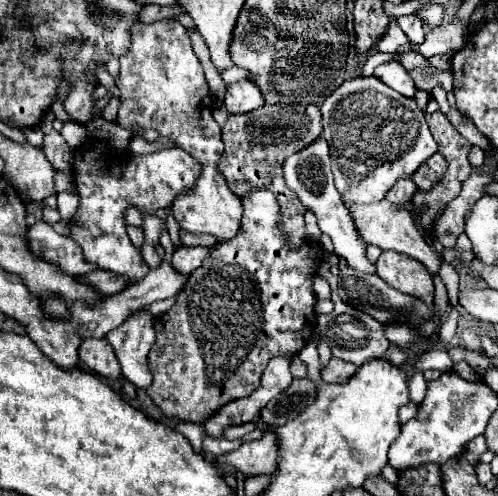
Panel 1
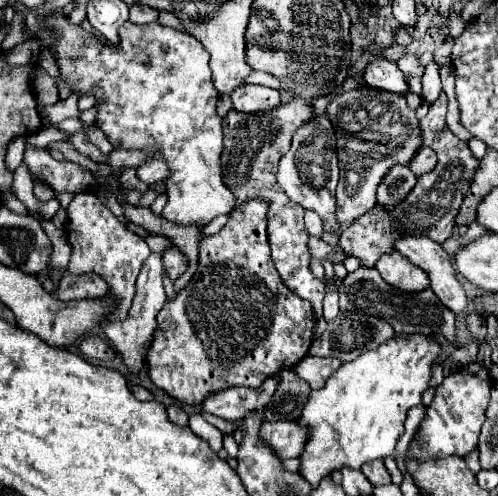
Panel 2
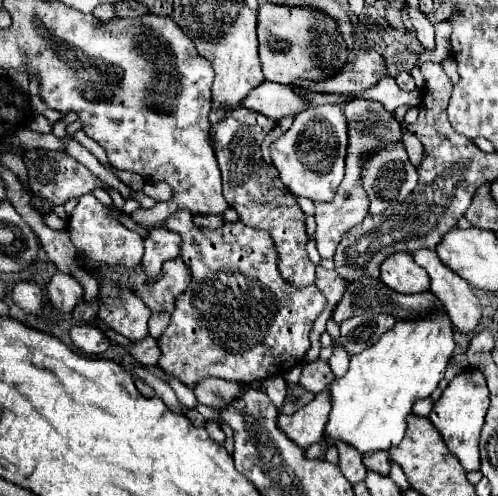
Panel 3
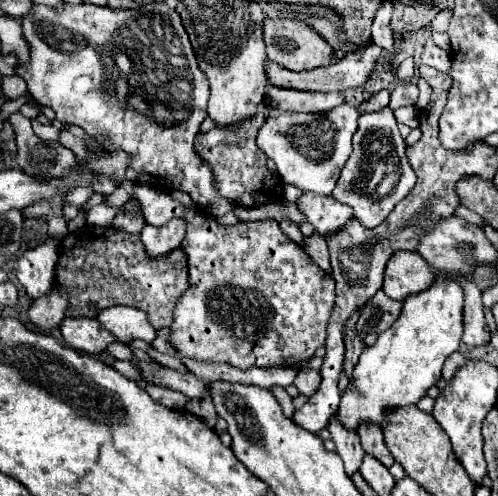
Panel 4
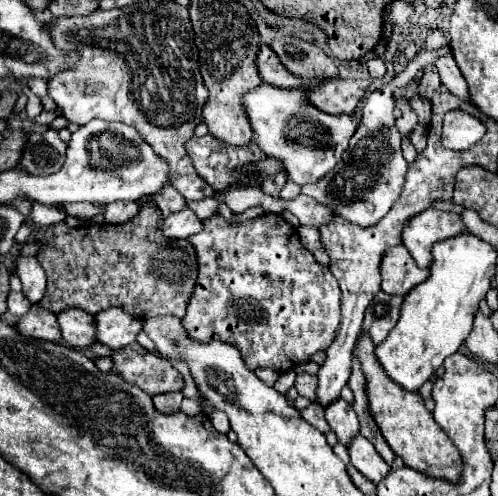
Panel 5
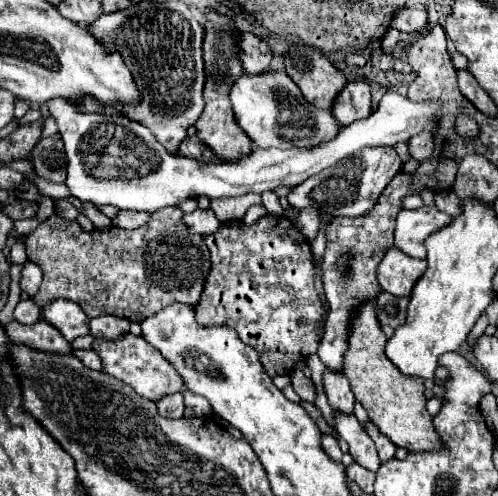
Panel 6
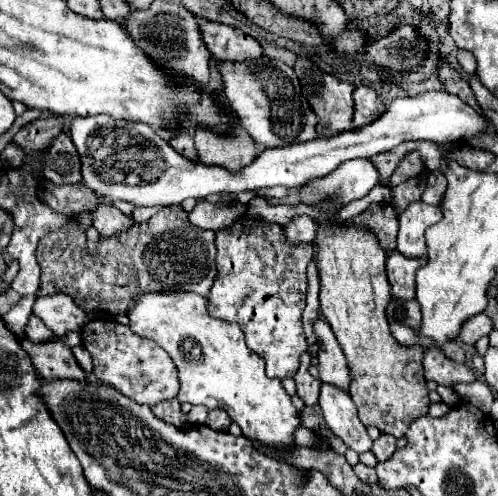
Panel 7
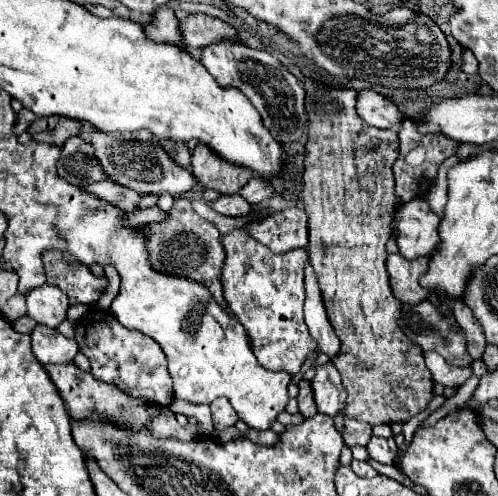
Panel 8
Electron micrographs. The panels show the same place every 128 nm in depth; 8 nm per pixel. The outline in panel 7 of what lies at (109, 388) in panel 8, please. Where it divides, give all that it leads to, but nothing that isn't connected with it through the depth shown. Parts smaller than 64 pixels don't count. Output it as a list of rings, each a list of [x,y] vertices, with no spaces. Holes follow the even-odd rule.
[[[22,338],[22,346],[30,354],[32,364],[42,380],[86,380],[86,372],[78,366],[70,348],[60,338],[46,344],[32,344],[30,340]]]

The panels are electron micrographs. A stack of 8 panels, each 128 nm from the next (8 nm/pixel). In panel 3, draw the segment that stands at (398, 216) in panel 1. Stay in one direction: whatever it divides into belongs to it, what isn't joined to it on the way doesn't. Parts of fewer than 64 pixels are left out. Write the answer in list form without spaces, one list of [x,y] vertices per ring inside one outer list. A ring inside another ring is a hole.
[[[416,250],[412,252],[412,256],[416,264],[428,272],[432,280],[430,290],[446,306],[454,328],[462,334],[474,332],[482,320],[482,310],[470,284],[448,270],[432,250]]]

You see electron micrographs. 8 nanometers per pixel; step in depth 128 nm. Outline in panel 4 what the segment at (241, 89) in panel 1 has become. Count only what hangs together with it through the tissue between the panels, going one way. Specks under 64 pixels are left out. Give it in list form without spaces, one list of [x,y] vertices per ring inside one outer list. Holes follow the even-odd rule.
[[[270,88],[268,98],[280,110],[288,112],[328,112],[346,102],[342,92],[300,92]]]

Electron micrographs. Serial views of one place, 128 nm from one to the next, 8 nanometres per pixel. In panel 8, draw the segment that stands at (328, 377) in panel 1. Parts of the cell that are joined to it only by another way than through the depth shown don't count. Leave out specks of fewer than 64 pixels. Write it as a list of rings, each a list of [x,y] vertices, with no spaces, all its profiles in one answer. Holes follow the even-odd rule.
[[[300,382],[298,384],[300,388],[300,394],[298,394],[298,410],[302,416],[314,416],[318,410],[316,410],[316,402],[314,402],[314,394],[312,394],[312,386],[310,382]]]

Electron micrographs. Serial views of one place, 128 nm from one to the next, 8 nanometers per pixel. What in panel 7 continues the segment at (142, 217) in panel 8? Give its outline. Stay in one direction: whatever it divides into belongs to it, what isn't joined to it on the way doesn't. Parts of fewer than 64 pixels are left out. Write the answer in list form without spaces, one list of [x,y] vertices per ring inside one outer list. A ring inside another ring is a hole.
[[[100,204],[94,210],[94,228],[104,236],[104,238],[112,238],[124,230],[128,230],[130,226],[134,226],[134,218],[130,214],[120,212],[118,208],[110,206],[110,204]]]

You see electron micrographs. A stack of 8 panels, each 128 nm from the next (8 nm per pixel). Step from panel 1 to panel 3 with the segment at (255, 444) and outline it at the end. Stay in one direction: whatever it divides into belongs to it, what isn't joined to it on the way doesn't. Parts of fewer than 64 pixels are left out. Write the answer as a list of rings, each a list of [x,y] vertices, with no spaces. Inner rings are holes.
[[[328,388],[314,396],[310,404],[294,412],[292,416],[280,414],[278,426],[286,432],[290,440],[294,440],[298,446],[308,448],[310,444],[322,440],[324,436],[324,424],[328,422],[328,412],[332,404],[328,400]]]

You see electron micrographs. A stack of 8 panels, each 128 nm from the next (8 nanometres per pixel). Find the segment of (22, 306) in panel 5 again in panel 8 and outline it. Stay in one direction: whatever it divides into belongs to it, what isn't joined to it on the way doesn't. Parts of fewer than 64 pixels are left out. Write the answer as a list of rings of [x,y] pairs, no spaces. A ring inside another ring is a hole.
[[[36,326],[32,332],[32,352],[42,364],[70,364],[80,352],[76,340],[70,340],[48,326]]]

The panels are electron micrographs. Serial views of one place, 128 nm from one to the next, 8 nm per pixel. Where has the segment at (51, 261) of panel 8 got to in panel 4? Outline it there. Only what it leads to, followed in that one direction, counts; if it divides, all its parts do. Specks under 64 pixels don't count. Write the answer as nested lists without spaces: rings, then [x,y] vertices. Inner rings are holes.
[[[108,226],[104,230],[92,230],[88,242],[62,246],[56,262],[56,286],[60,292],[68,294],[66,316],[96,318],[104,308],[122,304],[144,310],[150,324],[160,330],[172,324],[176,300],[190,286],[188,258],[182,248],[176,248],[162,258],[150,258],[140,234],[128,234]]]

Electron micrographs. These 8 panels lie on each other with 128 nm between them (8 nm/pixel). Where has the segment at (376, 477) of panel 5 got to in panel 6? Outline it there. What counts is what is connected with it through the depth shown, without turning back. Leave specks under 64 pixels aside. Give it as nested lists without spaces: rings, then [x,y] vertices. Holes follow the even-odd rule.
[[[332,412],[334,416],[334,430],[340,434],[340,438],[344,438],[350,446],[350,454],[352,458],[362,464],[364,468],[376,472],[380,466],[376,448],[370,440],[370,436],[366,434],[366,430],[362,428],[362,424],[356,420],[356,416],[348,416],[346,412]]]

